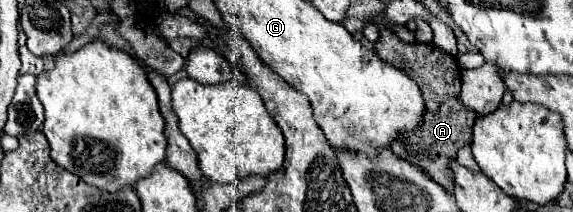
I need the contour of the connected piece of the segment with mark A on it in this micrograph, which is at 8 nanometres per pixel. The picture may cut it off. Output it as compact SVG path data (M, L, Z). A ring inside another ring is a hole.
M381 30L379 40L375 42L375 52L381 60L393 64L395 68L409 74L425 100L425 114L421 118L421 126L413 132L407 132L403 136L397 136L393 144L389 144L389 150L397 156L407 160L409 164L415 164L421 168L431 180L441 184L447 192L453 192L453 172L451 162L455 160L455 154L459 148L469 144L469 124L477 118L475 110L469 110L461 104L459 92L461 92L461 76L455 56L441 52L437 46L431 44L405 44L401 42L391 30Z

